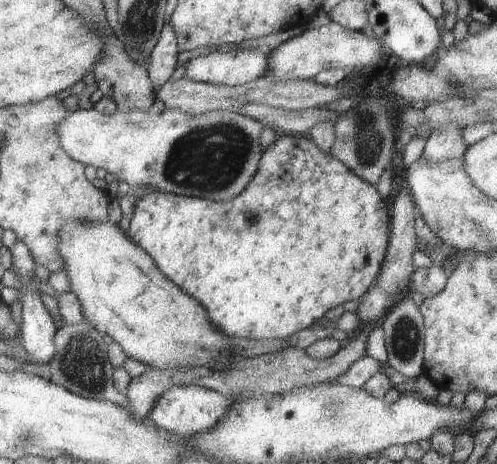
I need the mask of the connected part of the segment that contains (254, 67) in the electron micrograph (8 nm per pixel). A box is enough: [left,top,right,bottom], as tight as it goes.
[184,50,270,85]

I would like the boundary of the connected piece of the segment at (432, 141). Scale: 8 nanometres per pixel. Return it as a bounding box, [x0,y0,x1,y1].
[421,125,467,163]

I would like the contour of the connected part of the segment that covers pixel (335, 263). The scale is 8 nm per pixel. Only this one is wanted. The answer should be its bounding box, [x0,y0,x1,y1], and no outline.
[128,134,390,339]

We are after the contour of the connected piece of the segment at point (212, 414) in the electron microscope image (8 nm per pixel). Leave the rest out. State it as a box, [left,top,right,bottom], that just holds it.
[148,385,233,435]

